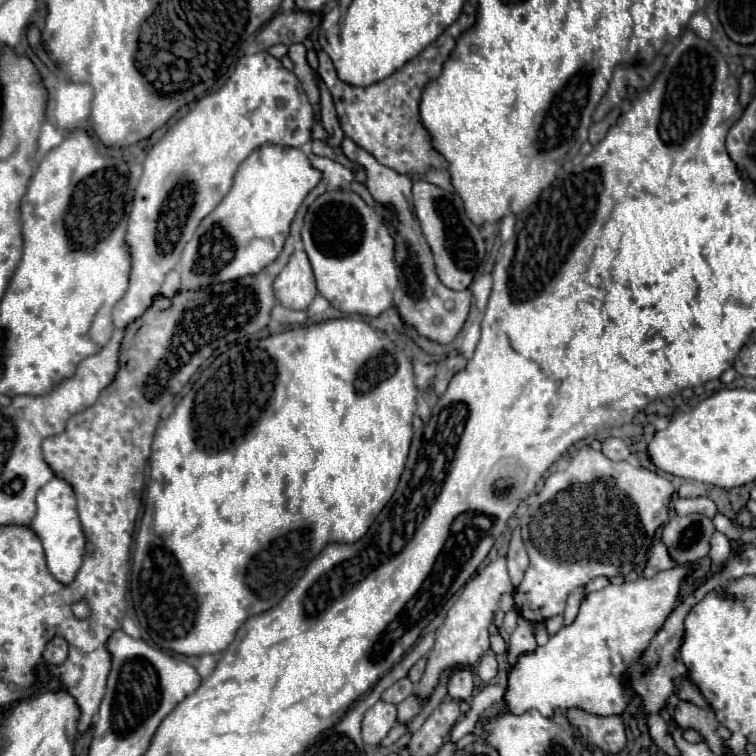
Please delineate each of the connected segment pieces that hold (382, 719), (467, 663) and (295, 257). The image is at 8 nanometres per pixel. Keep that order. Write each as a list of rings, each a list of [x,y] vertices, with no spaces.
[[[378,700],[370,710],[366,710],[362,720],[362,740],[368,746],[376,746],[388,730],[396,724],[396,706]]]
[[[496,558],[492,560],[486,568],[482,568],[462,590],[460,598],[454,602],[454,606],[448,610],[448,616],[444,620],[444,624],[438,630],[438,638],[434,642],[432,654],[428,658],[426,670],[422,680],[416,686],[416,696],[426,702],[432,692],[438,686],[440,674],[448,668],[470,668],[472,664],[476,664],[480,660],[480,656],[490,648],[490,634],[488,634],[488,626],[492,624],[494,618],[494,610],[498,610],[498,602],[500,596],[504,592],[512,592],[514,586],[510,582],[508,570],[506,570],[506,560],[504,558]]]
[[[296,250],[274,280],[274,294],[282,306],[306,310],[316,296],[316,282],[304,250]]]

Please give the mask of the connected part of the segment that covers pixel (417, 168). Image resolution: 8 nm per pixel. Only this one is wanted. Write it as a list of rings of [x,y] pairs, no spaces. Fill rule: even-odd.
[[[454,22],[450,28],[446,28],[438,36],[438,40],[434,40],[426,50],[422,50],[416,56],[418,58],[418,72],[416,72],[416,58],[414,58],[414,60],[406,62],[400,70],[396,70],[392,76],[388,76],[388,78],[384,78],[376,84],[364,86],[364,88],[362,86],[350,86],[346,82],[342,82],[336,76],[334,64],[328,58],[328,54],[320,50],[318,52],[318,60],[320,60],[318,74],[322,76],[322,80],[326,82],[326,86],[332,92],[344,134],[348,138],[352,138],[356,144],[376,144],[378,152],[380,152],[380,164],[394,168],[400,174],[422,176],[430,168],[446,170],[448,162],[440,152],[434,150],[432,138],[420,122],[418,106],[420,106],[420,96],[422,96],[424,86],[440,76],[442,66],[448,60],[448,52],[454,50],[460,34],[462,34],[462,28],[460,28],[458,22]],[[418,84],[422,84],[422,88]]]

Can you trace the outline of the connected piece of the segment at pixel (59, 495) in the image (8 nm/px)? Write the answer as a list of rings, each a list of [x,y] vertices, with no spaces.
[[[52,478],[46,486],[40,488],[40,494],[36,496],[36,504],[38,504],[38,512],[30,524],[30,528],[40,536],[42,546],[46,550],[46,562],[48,562],[48,570],[52,572],[52,576],[60,582],[72,582],[78,568],[82,566],[82,556],[84,556],[84,534],[82,534],[82,524],[78,520],[78,512],[76,512],[76,496],[74,490],[68,482],[64,482],[62,478]]]

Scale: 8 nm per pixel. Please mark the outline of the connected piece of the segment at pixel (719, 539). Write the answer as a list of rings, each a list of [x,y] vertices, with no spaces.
[[[714,532],[712,540],[710,540],[710,558],[714,560],[714,564],[722,564],[726,562],[726,558],[730,558],[730,542],[722,532]]]

